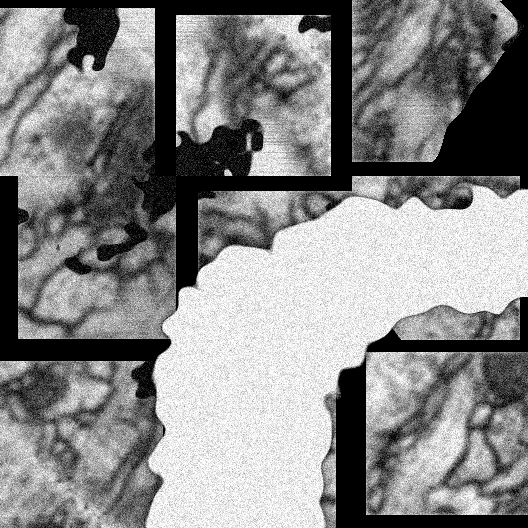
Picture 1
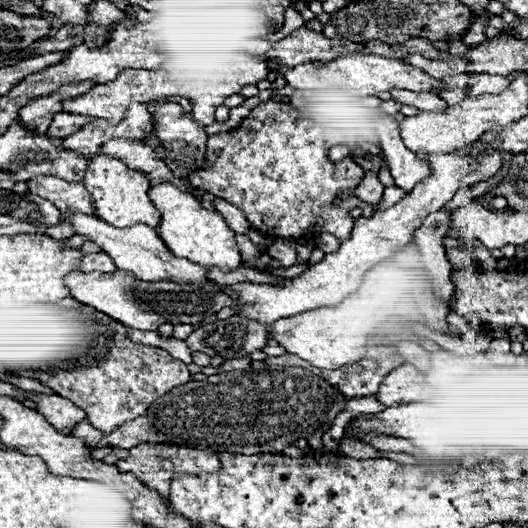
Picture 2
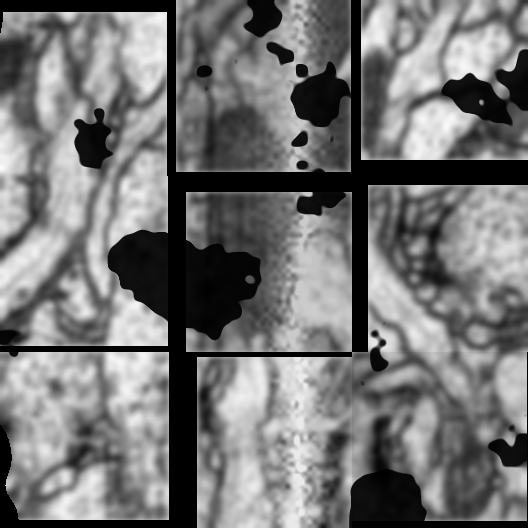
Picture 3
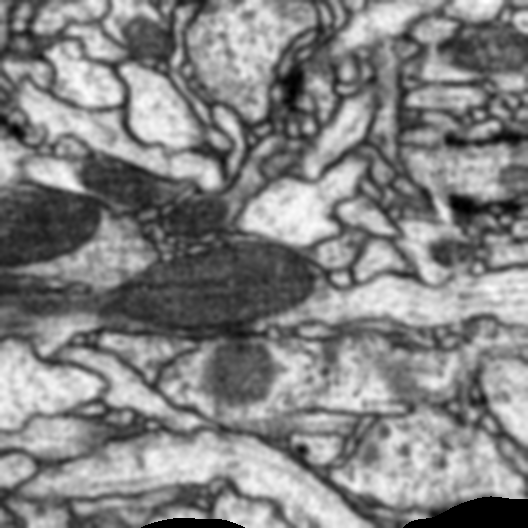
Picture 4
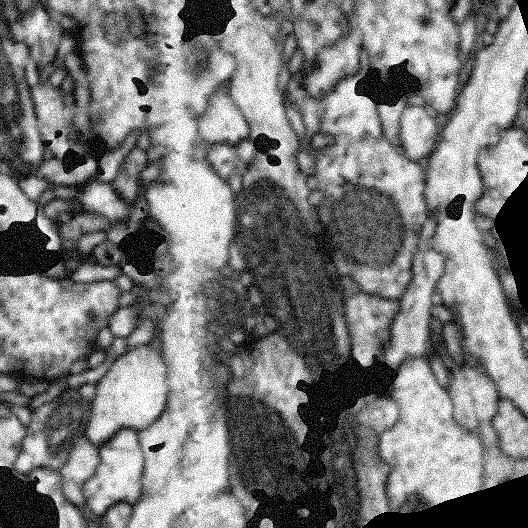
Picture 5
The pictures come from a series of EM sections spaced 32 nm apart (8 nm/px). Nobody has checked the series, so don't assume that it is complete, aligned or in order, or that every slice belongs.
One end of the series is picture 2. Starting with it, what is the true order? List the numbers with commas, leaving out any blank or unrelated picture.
2, 3, 1, 4, 5

